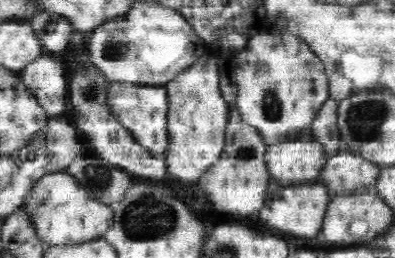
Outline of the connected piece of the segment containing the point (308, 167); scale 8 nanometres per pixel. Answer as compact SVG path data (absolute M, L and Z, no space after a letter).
M311 127L304 134L310 138L283 140L267 147L266 165L279 185L316 181L327 162L324 144L314 139Z

